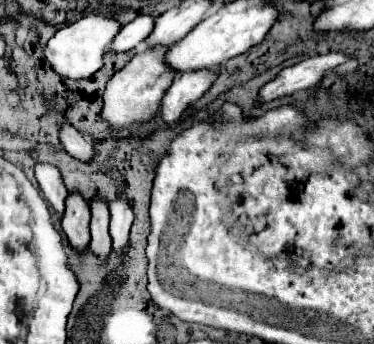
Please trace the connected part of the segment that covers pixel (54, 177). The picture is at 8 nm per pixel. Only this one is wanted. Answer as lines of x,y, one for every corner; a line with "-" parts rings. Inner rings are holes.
37,164
35,166
35,178
39,182
39,188
41,188
45,200
51,204
51,208
55,210
55,214
59,218
63,218
67,190
63,186
59,170
55,166
51,166
51,164

